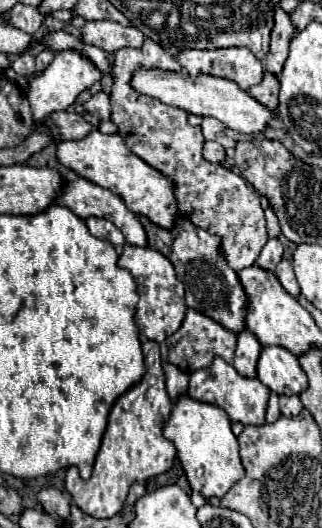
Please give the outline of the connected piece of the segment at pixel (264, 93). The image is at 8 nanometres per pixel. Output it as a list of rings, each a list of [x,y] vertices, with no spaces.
[[[265,72],[263,80],[249,88],[249,94],[255,100],[259,100],[261,104],[265,104],[269,110],[275,110],[277,108],[277,94],[279,94],[279,80],[277,80],[277,76]]]

